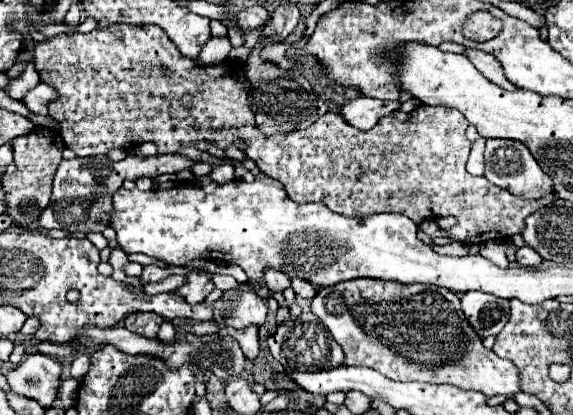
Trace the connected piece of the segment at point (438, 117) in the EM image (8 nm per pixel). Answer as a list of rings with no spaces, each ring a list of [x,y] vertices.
[[[109,25],[91,33],[59,33],[47,41],[23,41],[23,49],[33,55],[41,81],[59,91],[59,99],[49,103],[49,113],[61,121],[61,137],[65,145],[81,157],[101,155],[113,149],[131,151],[145,141],[157,143],[159,155],[179,153],[181,147],[197,147],[207,151],[209,143],[215,143],[221,149],[235,143],[265,175],[281,181],[287,195],[297,203],[321,201],[331,211],[345,217],[403,213],[417,225],[423,219],[453,215],[457,217],[457,225],[447,231],[447,235],[453,241],[471,239],[477,245],[521,233],[525,219],[555,199],[553,193],[541,199],[523,199],[489,183],[485,177],[473,177],[467,173],[465,163],[471,141],[465,137],[465,129],[469,123],[457,109],[419,105],[409,113],[395,111],[383,117],[369,131],[359,131],[343,121],[339,113],[325,113],[319,121],[309,125],[309,129],[265,137],[253,121],[253,111],[249,105],[249,81],[245,81],[243,65],[239,61],[225,59],[213,67],[199,67],[197,61],[181,57],[169,37],[157,25]]]

